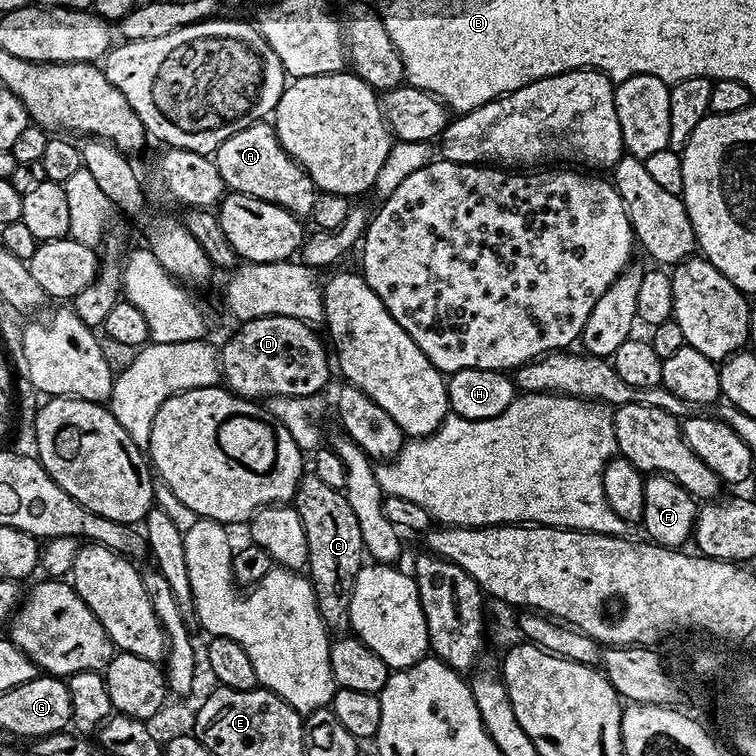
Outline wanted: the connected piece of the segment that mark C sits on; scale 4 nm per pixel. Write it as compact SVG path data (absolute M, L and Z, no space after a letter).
M314 474L300 477L296 488L294 506L302 518L306 530L308 547L308 567L306 575L312 582L315 604L331 633L342 634L350 627L350 601L354 594L354 582L366 563L366 553L362 542L362 530L358 530L358 518L350 510L350 502L339 488L326 486L322 478Z

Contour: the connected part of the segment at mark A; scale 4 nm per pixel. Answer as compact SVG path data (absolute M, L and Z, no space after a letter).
M271 123L251 124L246 130L226 138L226 142L222 142L222 146L216 148L214 163L218 174L224 179L225 189L241 192L271 204L277 204L301 218L311 217L314 210L314 202L318 195L316 184L305 174L304 169L290 158L290 154L286 154L286 150L282 150L282 146L276 137L275 127Z

